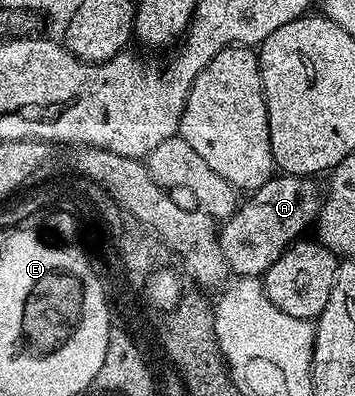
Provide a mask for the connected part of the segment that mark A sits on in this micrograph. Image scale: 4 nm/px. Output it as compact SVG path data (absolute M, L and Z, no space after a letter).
M273 175L262 187L251 190L252 198L219 226L220 254L233 274L259 278L284 249L315 226L320 216L322 189L314 182L312 177Z

